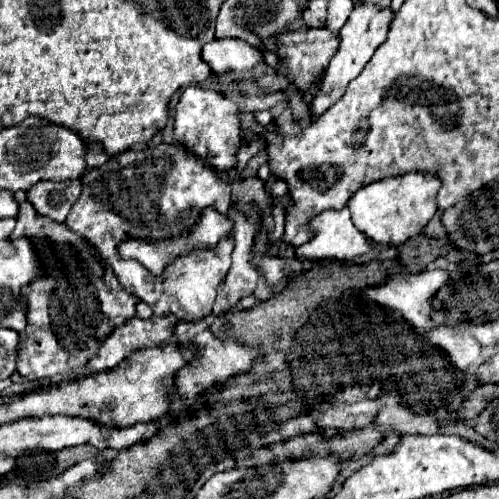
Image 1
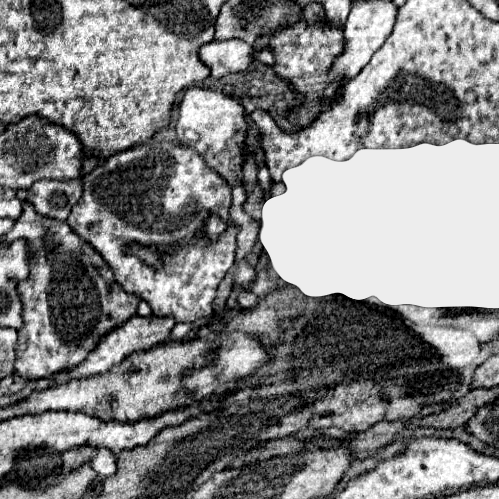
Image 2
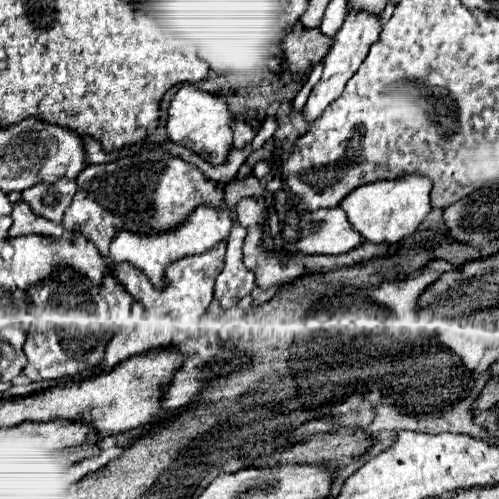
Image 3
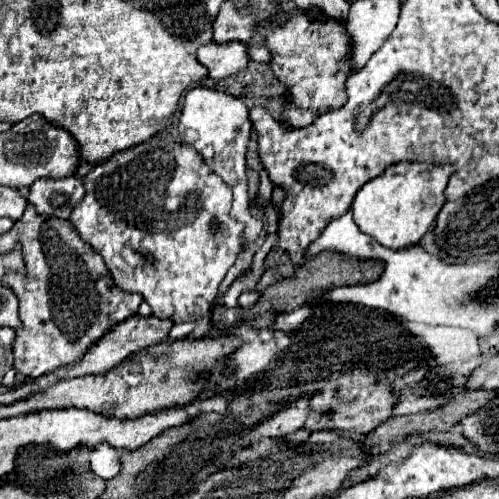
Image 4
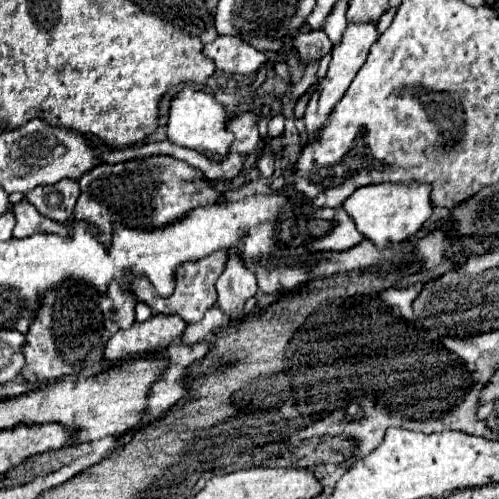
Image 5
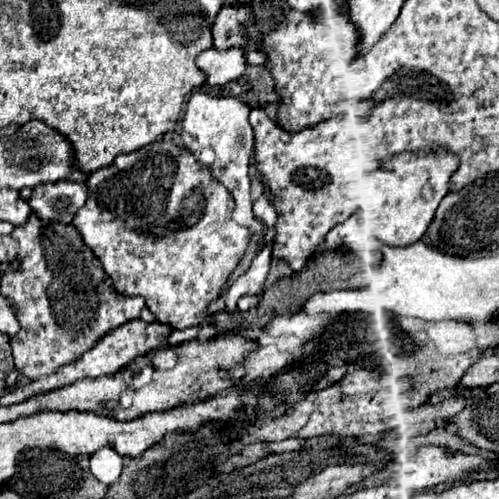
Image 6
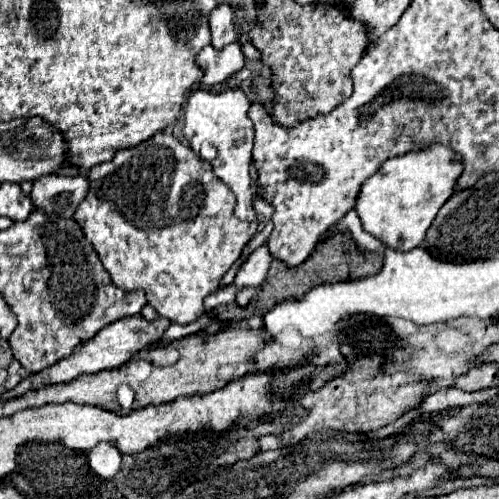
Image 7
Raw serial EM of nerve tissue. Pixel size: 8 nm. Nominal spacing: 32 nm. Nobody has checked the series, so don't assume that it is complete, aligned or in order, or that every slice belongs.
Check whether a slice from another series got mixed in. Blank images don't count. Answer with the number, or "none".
none

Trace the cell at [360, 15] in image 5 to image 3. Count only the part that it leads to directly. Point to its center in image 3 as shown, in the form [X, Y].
[374, 1]

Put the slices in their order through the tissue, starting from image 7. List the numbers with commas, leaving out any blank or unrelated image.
7, 6, 4, 2, 1, 3, 5

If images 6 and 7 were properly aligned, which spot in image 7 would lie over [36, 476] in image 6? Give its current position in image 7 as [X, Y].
[35, 471]

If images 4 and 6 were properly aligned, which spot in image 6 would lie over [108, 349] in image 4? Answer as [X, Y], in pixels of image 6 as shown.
[109, 354]

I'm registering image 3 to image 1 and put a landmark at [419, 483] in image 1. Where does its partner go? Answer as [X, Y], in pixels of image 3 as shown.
[423, 483]

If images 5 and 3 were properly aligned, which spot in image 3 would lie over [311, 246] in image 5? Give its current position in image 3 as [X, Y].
[307, 246]

